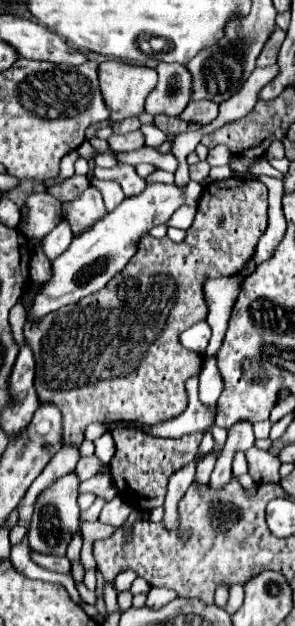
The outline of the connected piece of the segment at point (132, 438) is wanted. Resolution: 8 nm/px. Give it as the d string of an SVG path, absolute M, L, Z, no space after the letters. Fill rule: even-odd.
M122 425L112 429L112 437L116 441L116 455L112 459L112 475L114 483L118 487L118 495L132 505L138 511L152 511L164 503L166 497L166 485L172 473L182 469L184 465L192 463L198 457L198 445L200 445L202 433L184 435L180 439L160 439L152 437L148 433L136 431L134 425ZM138 445L138 447L136 447Z

